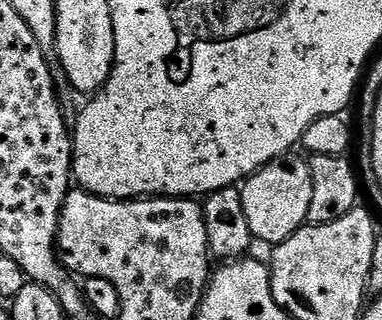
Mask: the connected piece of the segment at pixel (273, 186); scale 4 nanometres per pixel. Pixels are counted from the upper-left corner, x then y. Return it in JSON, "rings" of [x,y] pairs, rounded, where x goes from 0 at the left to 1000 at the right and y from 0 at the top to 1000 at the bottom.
{"rings":[[[764,472],[715,497],[634,569],[626,591],[657,738],[670,756],[691,753],[702,772],[733,766],[806,700],[809,634],[819,622],[819,547],[812,500],[801,488],[780,491],[777,481]]]}

